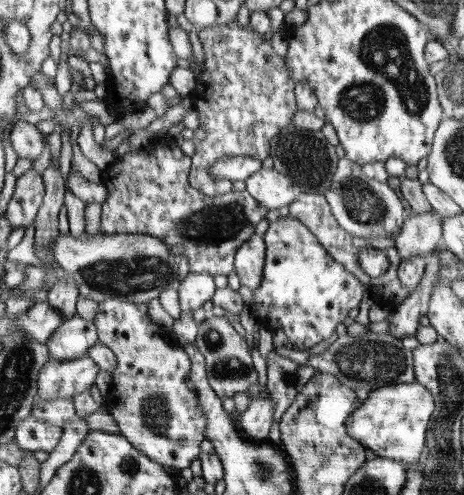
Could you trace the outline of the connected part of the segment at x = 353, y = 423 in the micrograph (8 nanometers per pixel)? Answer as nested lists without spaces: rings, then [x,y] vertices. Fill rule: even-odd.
[[[414,380],[371,390],[362,406],[350,415],[350,436],[380,458],[401,461],[404,465],[418,462],[426,451],[429,423],[437,410],[430,388]]]

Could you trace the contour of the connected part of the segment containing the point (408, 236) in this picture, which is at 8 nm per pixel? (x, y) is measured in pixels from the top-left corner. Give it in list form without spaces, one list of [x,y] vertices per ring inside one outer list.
[[[435,211],[426,214],[413,213],[395,237],[401,260],[408,259],[412,255],[425,255],[434,251],[434,246],[442,241],[442,217]]]

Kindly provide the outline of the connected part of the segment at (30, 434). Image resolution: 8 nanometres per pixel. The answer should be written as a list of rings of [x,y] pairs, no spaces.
[[[29,417],[17,426],[14,441],[22,449],[34,453],[37,450],[51,453],[59,443],[62,433],[63,427]]]

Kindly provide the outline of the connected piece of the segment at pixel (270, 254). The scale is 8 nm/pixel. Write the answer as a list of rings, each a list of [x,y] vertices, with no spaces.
[[[289,216],[270,221],[263,236],[266,244],[264,278],[261,286],[254,291],[254,318],[260,327],[270,328],[273,332],[282,330],[293,346],[309,350],[331,337],[338,324],[342,324],[348,318],[348,310],[359,306],[364,296],[362,282],[346,270],[340,261],[334,262],[333,256],[328,256],[329,251],[301,220]]]

